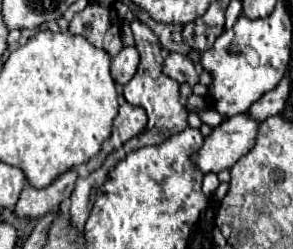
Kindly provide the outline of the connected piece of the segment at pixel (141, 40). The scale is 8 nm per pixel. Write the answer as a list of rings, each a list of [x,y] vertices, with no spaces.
[[[134,19],[130,23],[130,27],[132,27],[132,33],[134,33],[134,39],[136,39],[136,47],[138,47],[138,53],[140,53],[140,65],[138,65],[138,71],[132,77],[132,81],[124,85],[124,99],[130,105],[140,105],[148,113],[148,125],[146,125],[144,133],[140,133],[134,141],[130,141],[126,145],[128,151],[144,147],[144,145],[164,143],[170,135],[180,133],[180,131],[184,131],[188,127],[188,123],[186,123],[188,111],[180,103],[178,83],[162,73],[162,47],[158,43],[158,37],[152,33],[150,27],[140,23],[138,19]]]

